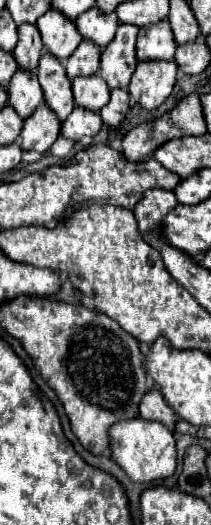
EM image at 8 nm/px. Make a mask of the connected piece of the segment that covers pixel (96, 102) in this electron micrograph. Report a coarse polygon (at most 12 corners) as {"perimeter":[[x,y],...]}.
{"perimeter":[[94,76],[72,80],[76,106],[100,112],[110,88]]}

